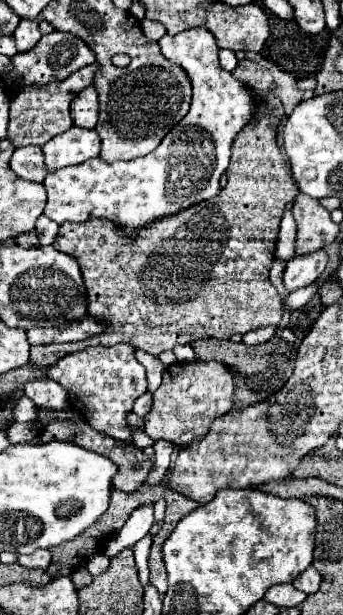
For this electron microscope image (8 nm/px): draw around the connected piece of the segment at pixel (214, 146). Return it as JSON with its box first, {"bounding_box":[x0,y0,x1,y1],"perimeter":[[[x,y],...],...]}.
{"bounding_box":[44,27,254,235],"perimeter":[[[194,27],[188,31],[182,31],[178,35],[164,35],[160,41],[160,51],[166,59],[180,65],[192,83],[192,103],[190,111],[182,117],[182,121],[162,139],[162,143],[148,153],[142,159],[134,161],[118,161],[118,163],[106,163],[100,157],[84,161],[76,167],[66,167],[54,173],[48,173],[44,179],[44,187],[48,191],[48,201],[44,207],[44,215],[56,223],[66,221],[86,221],[90,217],[106,217],[124,227],[128,235],[132,235],[138,227],[146,225],[146,221],[166,217],[170,213],[178,213],[194,203],[200,203],[204,199],[212,199],[218,195],[220,185],[218,179],[226,171],[230,161],[230,145],[238,131],[254,119],[254,97],[250,91],[232,77],[232,73],[224,71],[218,63],[218,45],[214,35],[204,27]]]}

